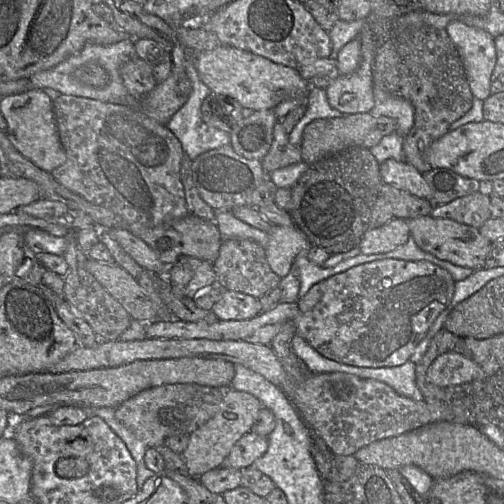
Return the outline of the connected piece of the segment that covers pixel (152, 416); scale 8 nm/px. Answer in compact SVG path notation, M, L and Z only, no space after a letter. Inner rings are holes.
M195 383L163 384L144 389L115 407L115 417L134 436L148 447L159 447L164 441L175 435L190 435L219 411L222 400L231 389L225 386L204 386Z

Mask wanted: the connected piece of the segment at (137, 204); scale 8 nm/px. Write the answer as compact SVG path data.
M60 94L53 100L53 111L66 161L50 173L65 188L94 205L114 212L130 224L156 227L188 215L180 179L184 152L180 141L166 125L151 119L136 106L69 94Z

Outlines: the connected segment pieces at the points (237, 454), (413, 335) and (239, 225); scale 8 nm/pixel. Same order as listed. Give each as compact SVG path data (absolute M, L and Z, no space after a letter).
M249 431L231 448L223 465L229 468L244 470L253 465L268 448L268 437Z
M387 258L359 264L324 280L320 301L307 312L301 312L297 302L280 302L273 309L261 312L248 320L218 320L207 323L188 322L169 316L147 322L145 335L147 338L243 340L270 345L281 325L292 321L295 334L326 358L358 367L396 367L409 361L416 345L425 336L436 317L448 306L454 287L455 280L451 274L432 262Z
M231 210L216 212L214 223L222 239L249 239L265 247L269 241L269 234L237 219Z

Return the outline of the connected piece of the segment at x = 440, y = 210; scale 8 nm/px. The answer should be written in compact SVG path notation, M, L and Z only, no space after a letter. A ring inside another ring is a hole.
M477 191L446 204L434 205L430 215L434 218L452 219L479 229L491 217L490 196Z

